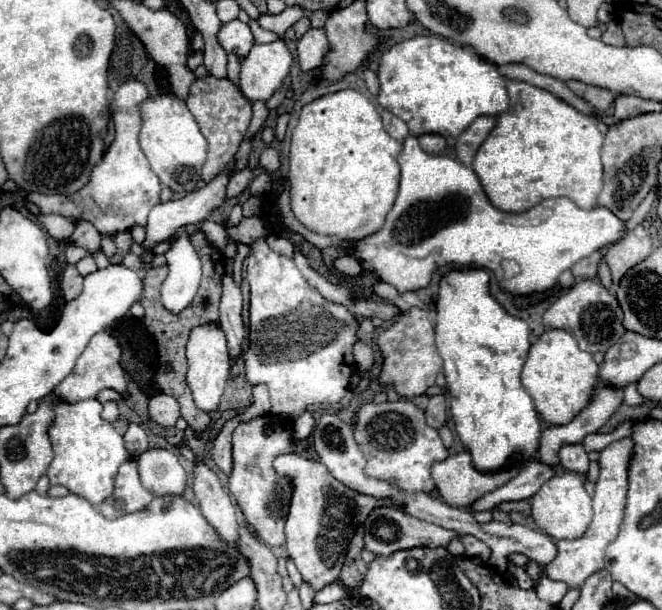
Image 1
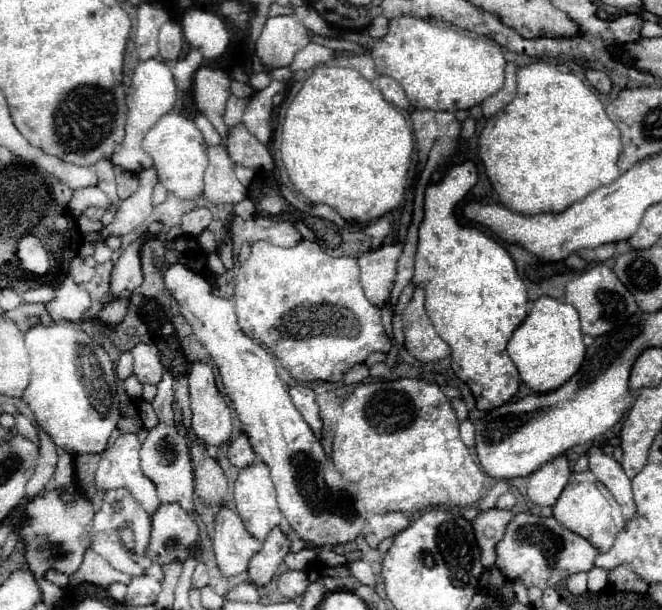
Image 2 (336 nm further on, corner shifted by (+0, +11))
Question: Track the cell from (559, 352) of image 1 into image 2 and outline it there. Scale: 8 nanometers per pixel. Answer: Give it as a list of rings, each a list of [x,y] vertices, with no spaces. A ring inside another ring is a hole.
[[[548,296],[536,300],[532,312],[526,316],[526,320],[514,332],[508,344],[508,356],[516,364],[520,378],[528,388],[532,388],[538,394],[552,392],[560,388],[568,378],[572,378],[578,372],[584,354],[586,346],[582,342],[576,308]]]

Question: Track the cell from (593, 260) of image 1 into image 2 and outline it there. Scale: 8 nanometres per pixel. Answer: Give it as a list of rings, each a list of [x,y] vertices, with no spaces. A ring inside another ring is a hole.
[[[604,244],[604,246],[598,246],[598,248],[590,250],[590,252],[586,252],[588,256],[584,260],[588,260],[588,262],[604,262],[610,256],[614,256],[614,252],[616,252],[616,244]]]

